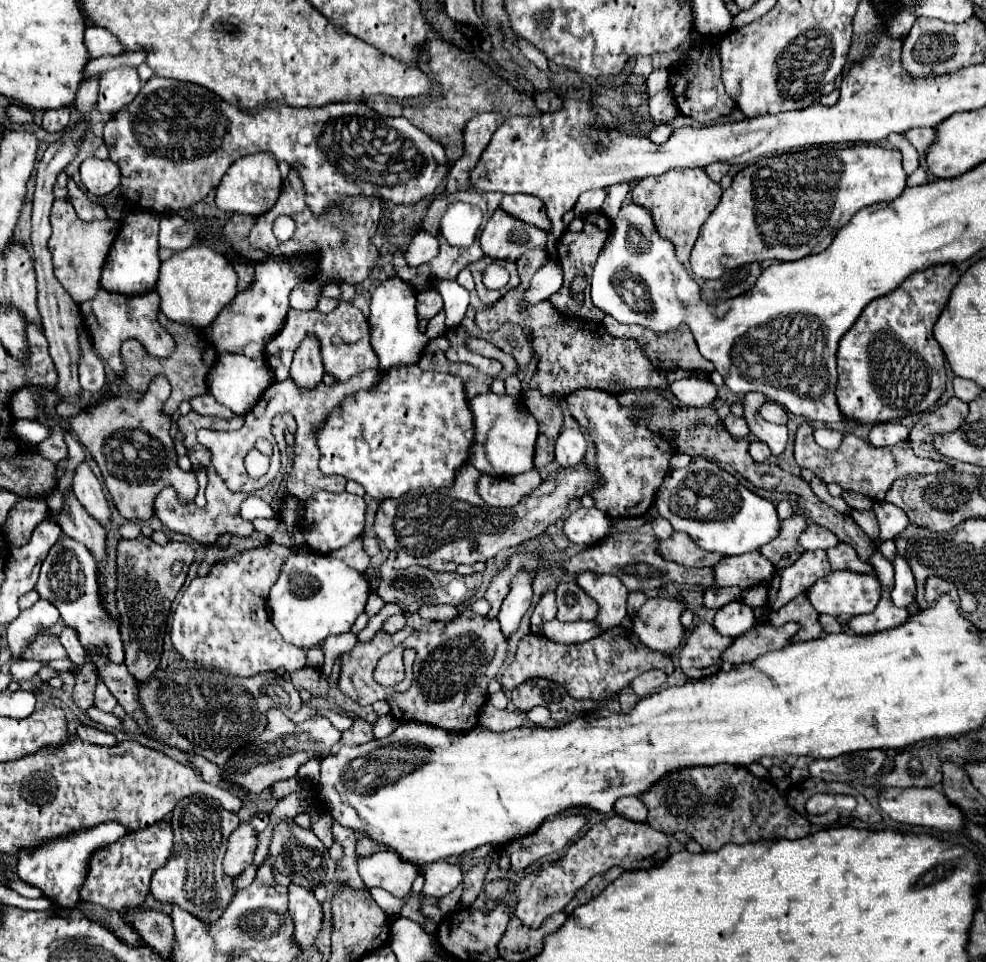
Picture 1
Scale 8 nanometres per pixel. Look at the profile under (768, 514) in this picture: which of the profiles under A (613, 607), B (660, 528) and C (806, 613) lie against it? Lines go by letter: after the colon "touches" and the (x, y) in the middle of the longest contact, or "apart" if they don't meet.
A: apart
B: touches (668, 521)
C: apart

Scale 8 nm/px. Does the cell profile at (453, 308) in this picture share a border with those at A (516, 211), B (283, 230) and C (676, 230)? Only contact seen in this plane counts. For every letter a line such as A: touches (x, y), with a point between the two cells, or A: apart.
A: apart
B: apart
C: apart

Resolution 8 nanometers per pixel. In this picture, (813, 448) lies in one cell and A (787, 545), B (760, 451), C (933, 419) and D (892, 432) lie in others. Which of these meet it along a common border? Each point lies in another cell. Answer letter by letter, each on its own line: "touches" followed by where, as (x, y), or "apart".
A: apart
B: apart
C: touches (915, 454)
D: touches (885, 445)

